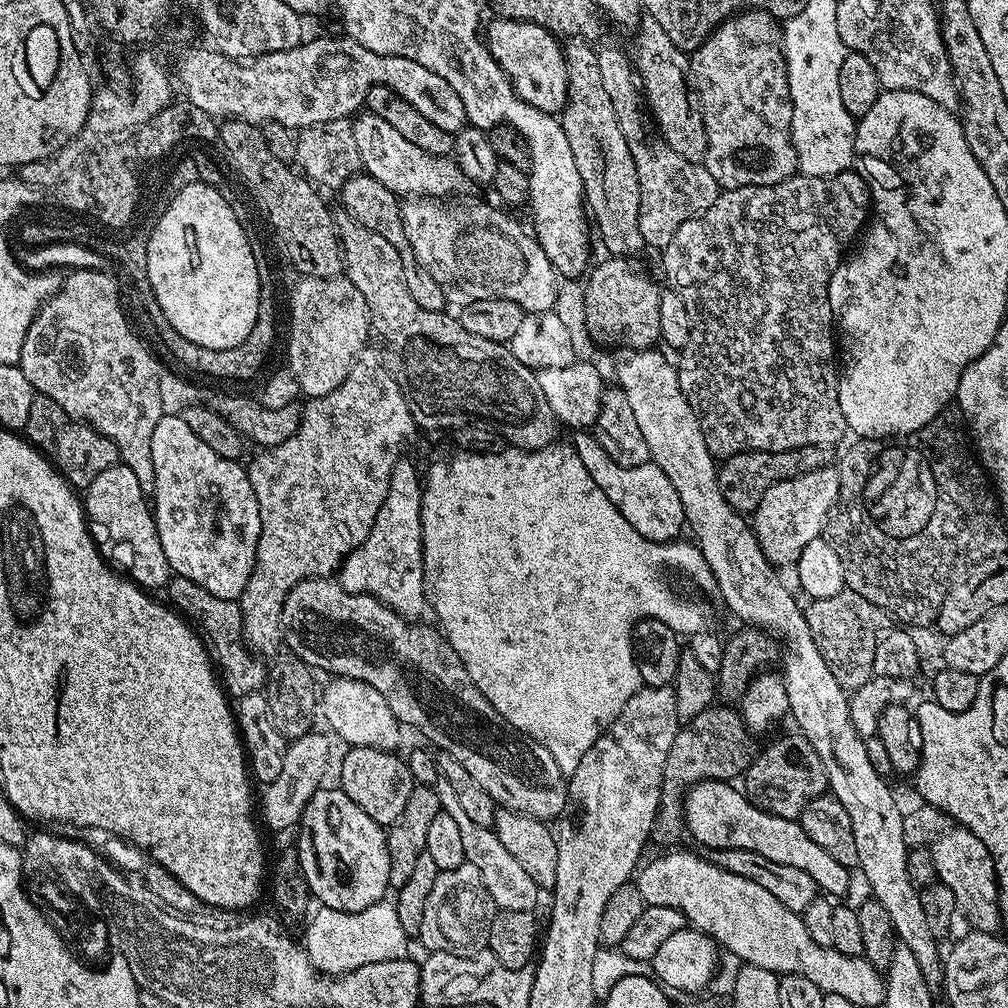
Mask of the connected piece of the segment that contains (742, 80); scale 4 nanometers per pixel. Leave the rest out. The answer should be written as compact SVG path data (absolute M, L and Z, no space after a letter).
M744 10L739 14L733 14L712 33L711 36L705 40L702 47L697 48L695 52L691 53L690 56L690 84L694 89L695 95L698 97L698 103L700 105L700 110L704 114L704 125L706 126L706 138L708 139L708 149L704 155L704 167L710 170L710 174L716 179L716 183L720 185L721 189L724 190L743 190L746 188L772 188L776 184L782 183L783 180L791 180L793 176L797 175L798 172L798 155L797 155L797 145L795 141L792 140L792 117L794 115L792 110L792 94L790 92L790 86L788 85L788 61L785 59L785 48L784 48L784 29L782 27L781 21L777 17L772 16L771 13L765 10Z

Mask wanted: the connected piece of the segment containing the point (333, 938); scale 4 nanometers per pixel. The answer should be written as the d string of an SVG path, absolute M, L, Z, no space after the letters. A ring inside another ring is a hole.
M387 899L379 900L377 904L361 912L343 912L323 906L317 907L311 913L307 928L308 961L317 973L325 972L328 976L336 976L332 978L357 972L359 968L372 962L402 960L409 955L410 937L402 930L402 922L398 922L395 903Z

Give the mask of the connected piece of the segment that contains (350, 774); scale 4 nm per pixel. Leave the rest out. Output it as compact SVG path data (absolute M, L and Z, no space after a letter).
M349 747L347 751L340 764L338 786L351 800L358 802L358 806L362 806L362 810L366 810L374 822L390 826L398 814L402 814L414 787L407 763L401 757L399 760L396 752L383 752L377 748Z

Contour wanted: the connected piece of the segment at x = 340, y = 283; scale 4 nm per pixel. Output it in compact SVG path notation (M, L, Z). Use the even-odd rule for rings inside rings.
M347 275L306 276L297 280L291 289L292 321L288 324L288 364L287 371L294 374L301 393L305 397L330 394L348 377L348 371L357 356L364 351L370 340L368 307L358 294L358 286L348 280Z

